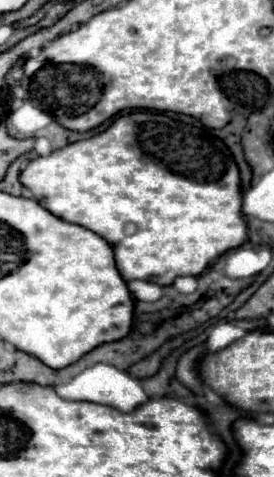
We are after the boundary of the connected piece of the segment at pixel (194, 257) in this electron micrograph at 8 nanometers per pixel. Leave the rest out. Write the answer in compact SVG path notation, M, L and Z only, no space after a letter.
M136 111L132 115L136 117L122 115L100 135L32 159L20 173L20 181L50 213L104 237L114 247L116 265L126 281L146 279L172 285L180 275L204 273L214 259L246 241L240 171L230 149L206 129L176 121L166 113Z

